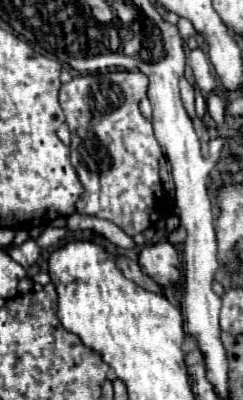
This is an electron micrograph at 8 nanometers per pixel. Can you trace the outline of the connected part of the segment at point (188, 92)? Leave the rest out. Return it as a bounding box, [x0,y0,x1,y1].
[180,78,196,118]

